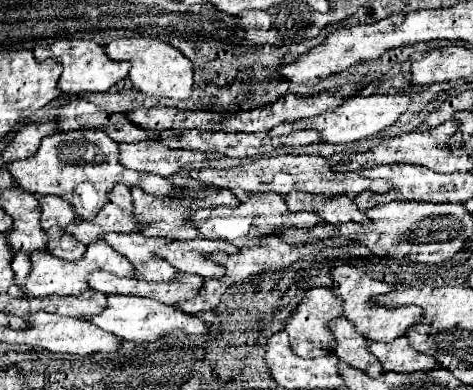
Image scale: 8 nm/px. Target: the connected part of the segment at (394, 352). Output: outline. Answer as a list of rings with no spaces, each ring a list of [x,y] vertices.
[[[401,336],[393,342],[369,342],[369,350],[379,358],[383,368],[389,372],[431,374],[435,368],[441,368],[435,358],[429,358],[427,354],[413,350],[413,346],[409,346],[407,336]]]

